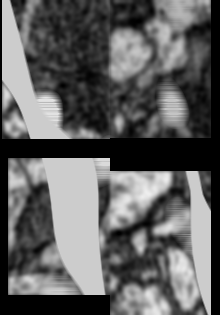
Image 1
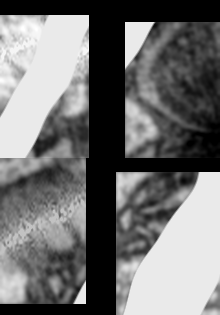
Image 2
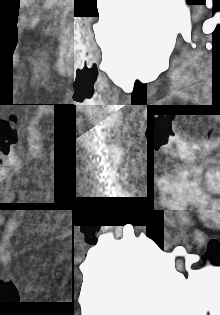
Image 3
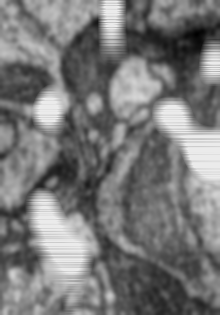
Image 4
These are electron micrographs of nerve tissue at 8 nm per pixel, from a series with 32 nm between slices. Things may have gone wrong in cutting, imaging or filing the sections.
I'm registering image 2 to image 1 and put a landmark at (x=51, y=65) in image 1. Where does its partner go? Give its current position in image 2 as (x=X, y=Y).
(x=184, y=123)

